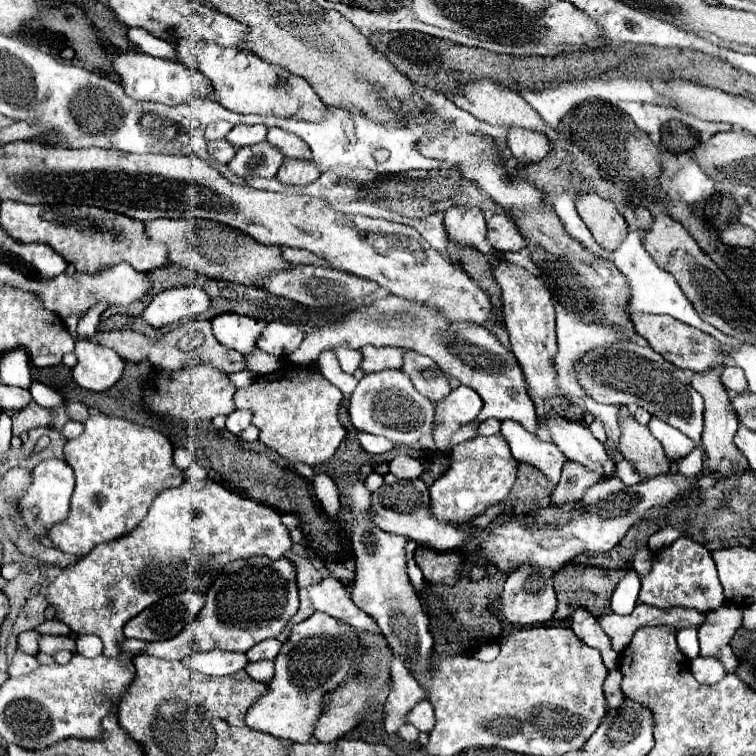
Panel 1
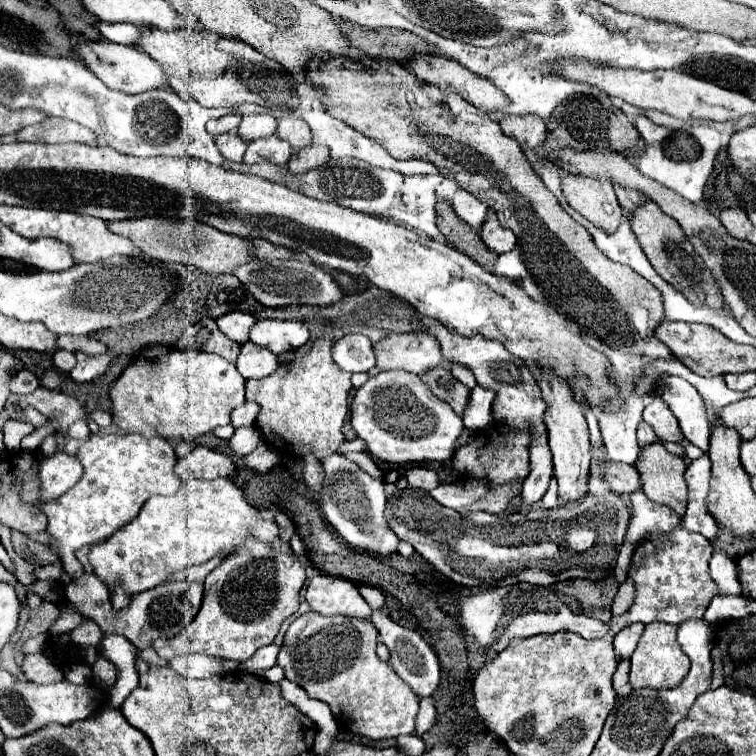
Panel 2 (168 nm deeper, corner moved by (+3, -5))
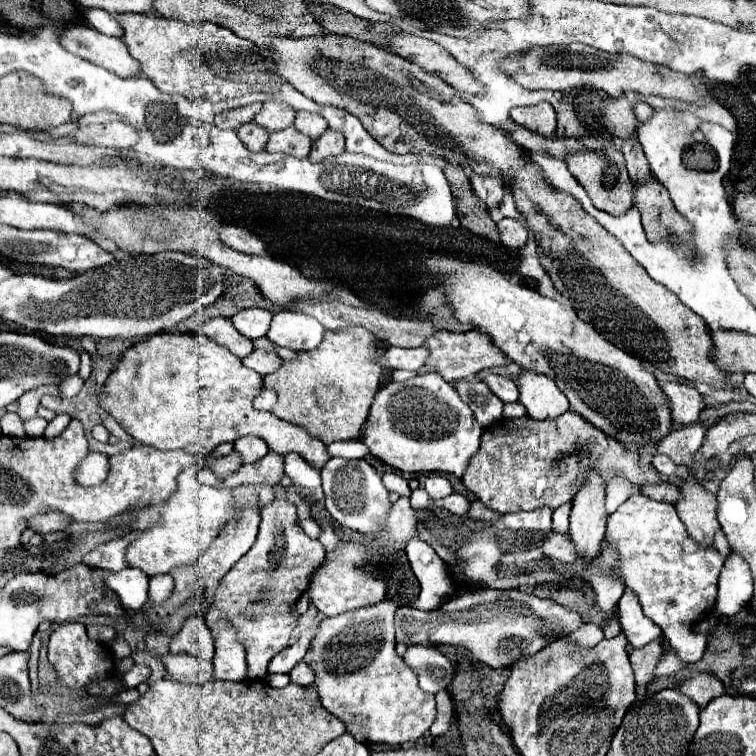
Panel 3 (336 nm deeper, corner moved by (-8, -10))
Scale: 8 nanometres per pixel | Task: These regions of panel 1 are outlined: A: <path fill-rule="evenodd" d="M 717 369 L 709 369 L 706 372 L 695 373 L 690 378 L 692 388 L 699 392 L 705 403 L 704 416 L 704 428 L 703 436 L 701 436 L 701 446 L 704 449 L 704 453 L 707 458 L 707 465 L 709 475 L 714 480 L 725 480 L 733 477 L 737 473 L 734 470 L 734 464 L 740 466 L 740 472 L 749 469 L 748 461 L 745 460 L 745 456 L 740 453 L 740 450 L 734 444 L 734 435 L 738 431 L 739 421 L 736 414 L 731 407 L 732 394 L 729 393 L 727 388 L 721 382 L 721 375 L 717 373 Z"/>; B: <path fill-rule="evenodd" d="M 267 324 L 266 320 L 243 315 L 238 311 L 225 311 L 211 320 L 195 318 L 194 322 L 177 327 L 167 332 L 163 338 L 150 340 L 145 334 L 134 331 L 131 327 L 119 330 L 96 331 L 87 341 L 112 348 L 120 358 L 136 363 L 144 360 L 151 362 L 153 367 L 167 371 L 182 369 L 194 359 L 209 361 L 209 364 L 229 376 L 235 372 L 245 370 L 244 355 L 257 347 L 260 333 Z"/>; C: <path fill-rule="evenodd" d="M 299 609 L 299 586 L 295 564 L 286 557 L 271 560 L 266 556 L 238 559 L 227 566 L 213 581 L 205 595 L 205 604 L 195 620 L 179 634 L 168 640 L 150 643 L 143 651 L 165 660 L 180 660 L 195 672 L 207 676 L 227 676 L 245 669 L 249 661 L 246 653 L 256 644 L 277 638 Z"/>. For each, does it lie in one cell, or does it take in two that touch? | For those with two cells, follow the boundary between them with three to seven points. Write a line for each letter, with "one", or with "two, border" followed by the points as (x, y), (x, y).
A: one
B: two, border (211, 320), (213, 335), (222, 344), (234, 348), (243, 355)
C: two, border (245, 653), (217, 648), (194, 651), (186, 655), (182, 660)

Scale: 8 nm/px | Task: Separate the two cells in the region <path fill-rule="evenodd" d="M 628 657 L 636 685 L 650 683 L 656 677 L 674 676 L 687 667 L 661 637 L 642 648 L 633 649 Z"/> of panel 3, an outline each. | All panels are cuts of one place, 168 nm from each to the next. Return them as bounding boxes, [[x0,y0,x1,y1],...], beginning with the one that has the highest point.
[[628,637,665,685],[654,643,687,677]]

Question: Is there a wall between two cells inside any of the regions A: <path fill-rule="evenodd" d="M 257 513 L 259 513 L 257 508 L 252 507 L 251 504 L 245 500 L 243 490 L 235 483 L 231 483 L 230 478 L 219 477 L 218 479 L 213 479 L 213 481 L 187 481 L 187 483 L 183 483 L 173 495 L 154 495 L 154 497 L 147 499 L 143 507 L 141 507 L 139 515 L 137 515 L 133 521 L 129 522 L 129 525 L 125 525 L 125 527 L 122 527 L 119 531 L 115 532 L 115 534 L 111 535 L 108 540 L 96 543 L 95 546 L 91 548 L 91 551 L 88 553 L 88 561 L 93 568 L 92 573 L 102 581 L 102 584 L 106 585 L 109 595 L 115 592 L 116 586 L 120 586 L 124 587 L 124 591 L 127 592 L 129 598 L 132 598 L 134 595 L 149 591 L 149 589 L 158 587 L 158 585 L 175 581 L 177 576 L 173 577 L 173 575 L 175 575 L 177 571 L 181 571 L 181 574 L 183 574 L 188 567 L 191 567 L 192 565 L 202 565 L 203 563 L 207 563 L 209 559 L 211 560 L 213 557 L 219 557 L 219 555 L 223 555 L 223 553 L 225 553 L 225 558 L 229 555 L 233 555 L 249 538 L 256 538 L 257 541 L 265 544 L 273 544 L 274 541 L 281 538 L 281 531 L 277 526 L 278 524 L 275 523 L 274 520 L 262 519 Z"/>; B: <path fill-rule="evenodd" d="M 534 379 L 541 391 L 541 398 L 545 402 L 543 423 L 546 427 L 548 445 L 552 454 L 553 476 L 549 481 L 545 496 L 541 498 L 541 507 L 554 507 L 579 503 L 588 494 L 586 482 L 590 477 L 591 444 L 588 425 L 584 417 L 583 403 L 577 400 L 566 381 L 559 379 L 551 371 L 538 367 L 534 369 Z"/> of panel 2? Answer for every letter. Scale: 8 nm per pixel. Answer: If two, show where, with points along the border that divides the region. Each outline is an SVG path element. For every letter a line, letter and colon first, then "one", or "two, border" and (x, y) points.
A: one
B: two, border (554, 475), (557, 481), (557, 501), (560, 504)

